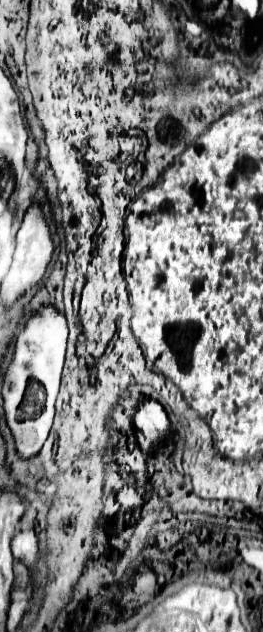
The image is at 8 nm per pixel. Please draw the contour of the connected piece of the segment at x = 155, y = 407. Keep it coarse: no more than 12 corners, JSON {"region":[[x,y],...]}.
{"region":[[138,402],[132,426],[150,454],[172,430],[162,404]]}

